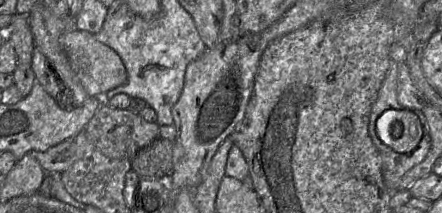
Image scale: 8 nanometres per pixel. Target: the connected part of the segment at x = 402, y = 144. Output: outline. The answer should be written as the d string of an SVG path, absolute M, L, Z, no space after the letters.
M389 109L376 123L379 138L396 152L408 153L417 148L423 138L418 114L410 109Z

